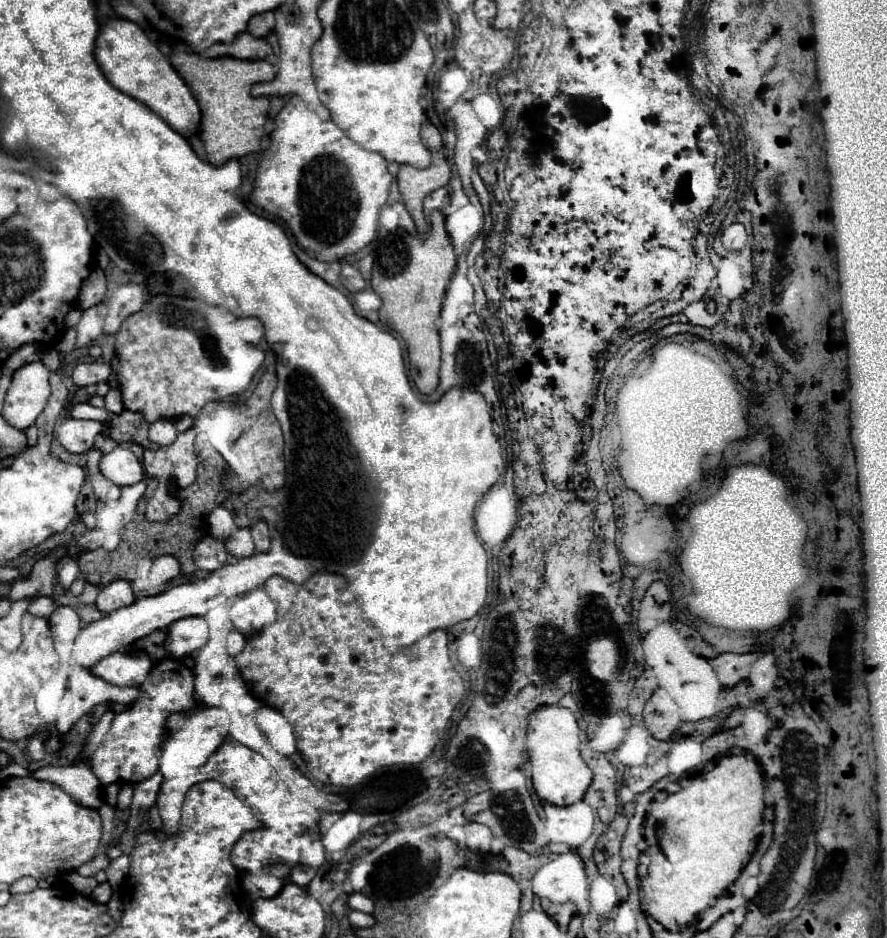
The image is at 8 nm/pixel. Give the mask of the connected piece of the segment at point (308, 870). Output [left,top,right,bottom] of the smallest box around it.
[289,866,317,888]

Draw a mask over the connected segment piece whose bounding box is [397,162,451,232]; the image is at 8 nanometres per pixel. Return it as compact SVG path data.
M433 162L429 168L401 166L397 174L399 192L419 232L427 230L427 222L423 216L423 198L429 192L445 186L449 178L451 178L451 168L447 162Z

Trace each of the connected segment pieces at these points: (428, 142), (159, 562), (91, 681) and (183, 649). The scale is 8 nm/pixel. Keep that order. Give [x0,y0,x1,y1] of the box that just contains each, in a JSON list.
[[421,122,443,152],[149,556,181,586],[55,666,139,734],[165,616,209,658]]

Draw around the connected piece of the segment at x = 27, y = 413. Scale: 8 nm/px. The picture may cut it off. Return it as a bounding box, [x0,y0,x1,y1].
[3,362,49,430]

